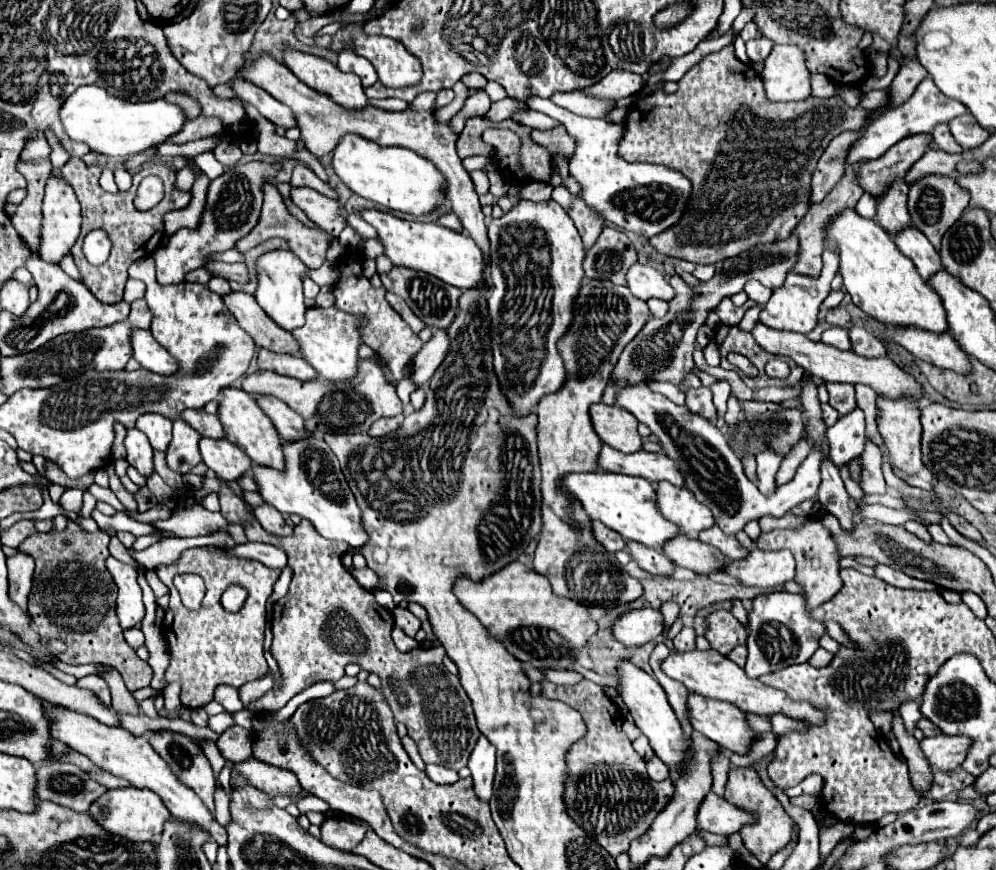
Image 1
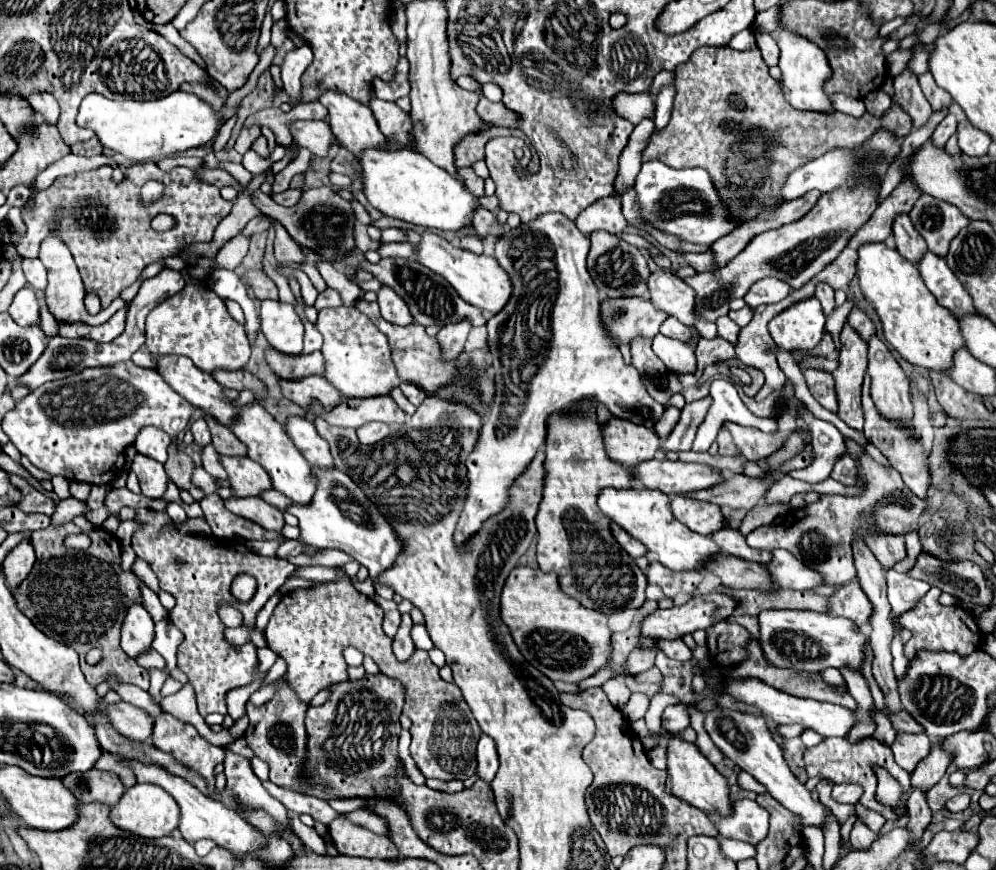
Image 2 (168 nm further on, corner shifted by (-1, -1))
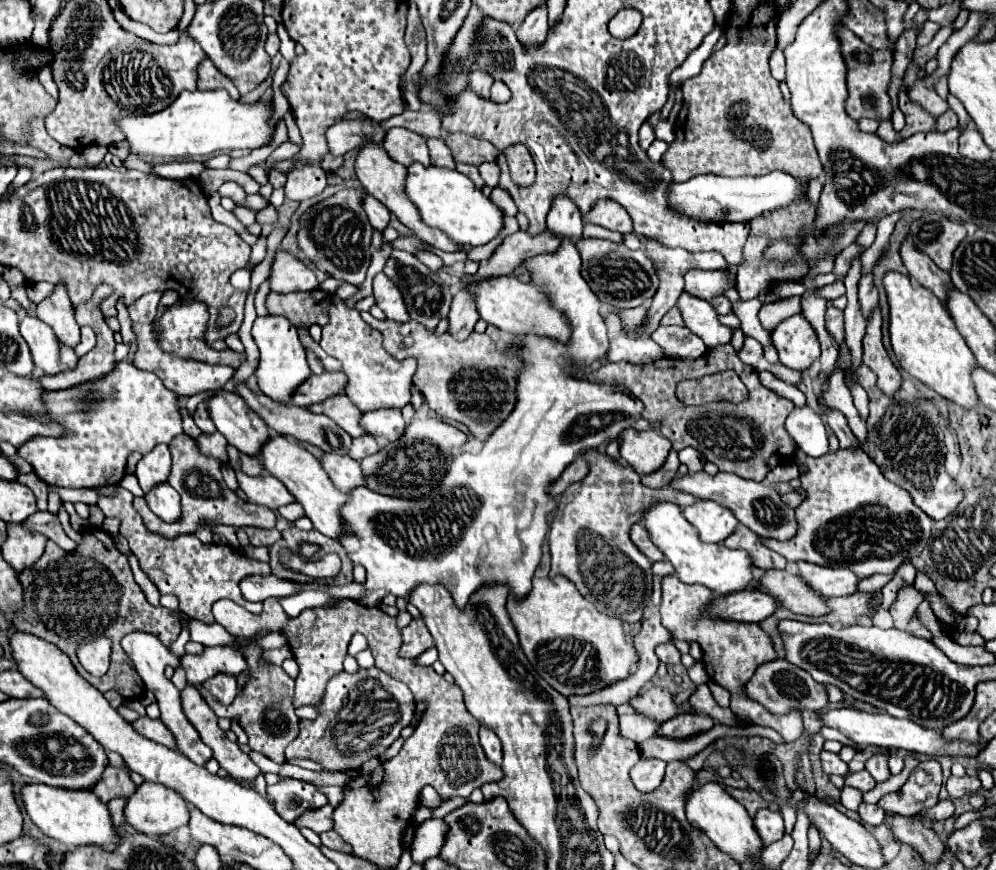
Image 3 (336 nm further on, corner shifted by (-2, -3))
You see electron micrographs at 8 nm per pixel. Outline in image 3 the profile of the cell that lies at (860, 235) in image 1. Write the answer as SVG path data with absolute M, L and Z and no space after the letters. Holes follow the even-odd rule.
M886 273L884 287L890 303L890 339L900 367L946 401L964 409L974 409L978 405L978 395L970 375L976 369L976 359L958 333L944 303L902 273Z

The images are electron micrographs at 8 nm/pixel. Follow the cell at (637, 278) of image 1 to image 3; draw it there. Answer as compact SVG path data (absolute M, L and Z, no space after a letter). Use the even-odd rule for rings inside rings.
M682 293L678 307L682 311L686 327L696 333L706 343L706 347L718 347L732 341L734 331L718 321L718 313L708 301Z

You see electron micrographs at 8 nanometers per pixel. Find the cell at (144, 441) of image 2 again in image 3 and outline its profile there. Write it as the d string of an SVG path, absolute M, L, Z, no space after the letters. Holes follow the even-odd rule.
M158 445L156 449L152 449L150 453L146 453L138 467L136 467L136 477L138 483L142 487L144 493L148 493L150 489L154 489L156 485L164 483L168 479L170 473L170 451L166 445Z

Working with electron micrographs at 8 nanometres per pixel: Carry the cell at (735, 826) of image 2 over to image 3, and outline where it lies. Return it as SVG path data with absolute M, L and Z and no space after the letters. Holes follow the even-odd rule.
M760 809L754 817L754 827L760 833L762 841L766 845L778 841L784 837L784 821L782 821L782 813L780 811L770 811L770 809Z

